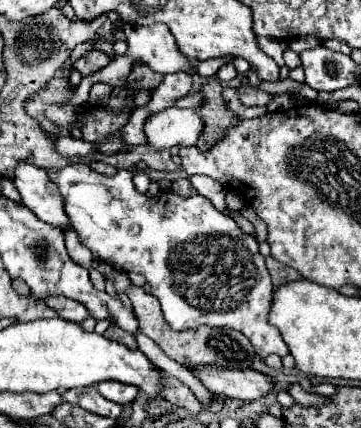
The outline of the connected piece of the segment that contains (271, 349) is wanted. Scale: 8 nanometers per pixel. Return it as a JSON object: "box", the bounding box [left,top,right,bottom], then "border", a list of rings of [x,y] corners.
{"box":[55,165,289,359],"border":[[[67,165],[55,175],[55,185],[65,199],[65,211],[79,235],[79,241],[93,251],[97,259],[109,263],[117,271],[135,271],[145,275],[151,293],[159,299],[165,321],[177,329],[199,325],[229,327],[249,337],[255,353],[265,359],[275,353],[287,355],[289,349],[277,327],[269,323],[271,311],[271,277],[265,267],[265,257],[259,253],[257,239],[245,235],[241,227],[227,215],[219,213],[209,199],[201,195],[179,197],[173,191],[160,191],[153,199],[135,191],[133,175],[127,169],[117,171],[115,177],[105,177],[89,165]]]}

